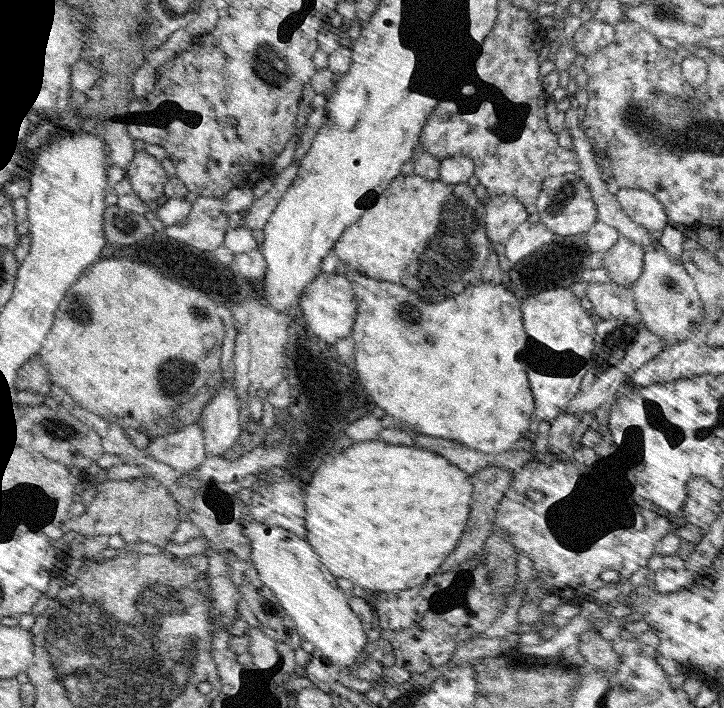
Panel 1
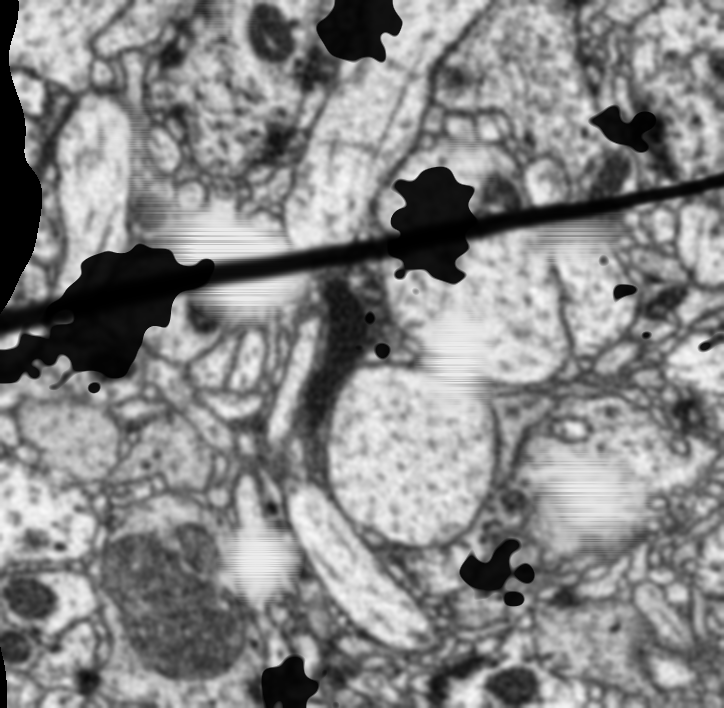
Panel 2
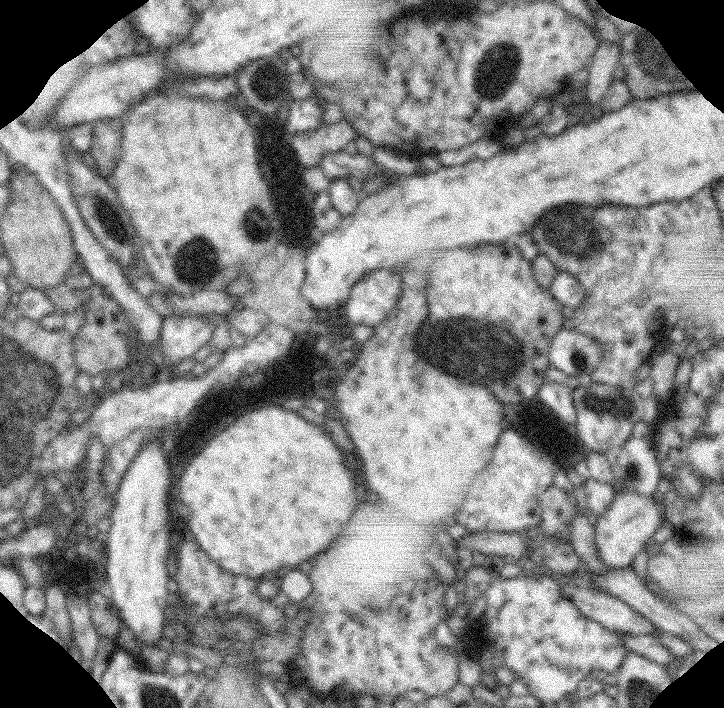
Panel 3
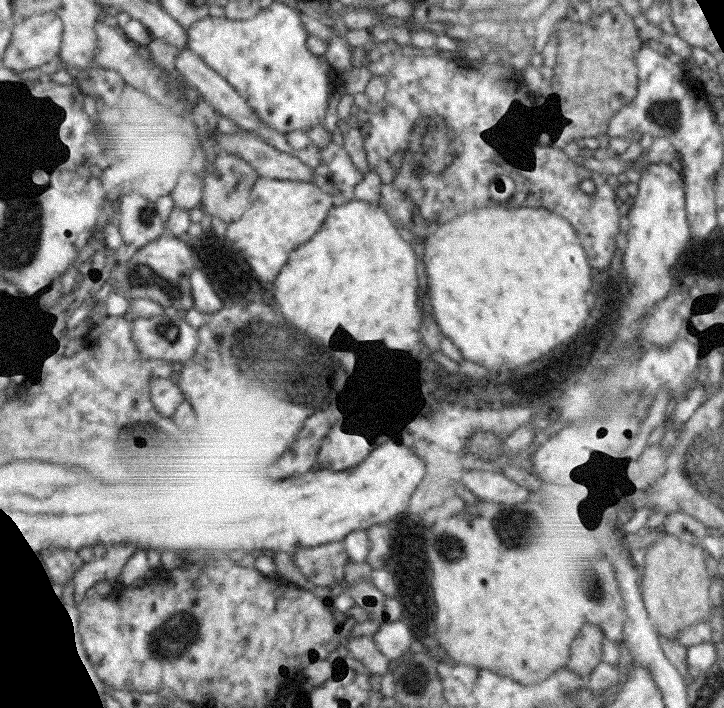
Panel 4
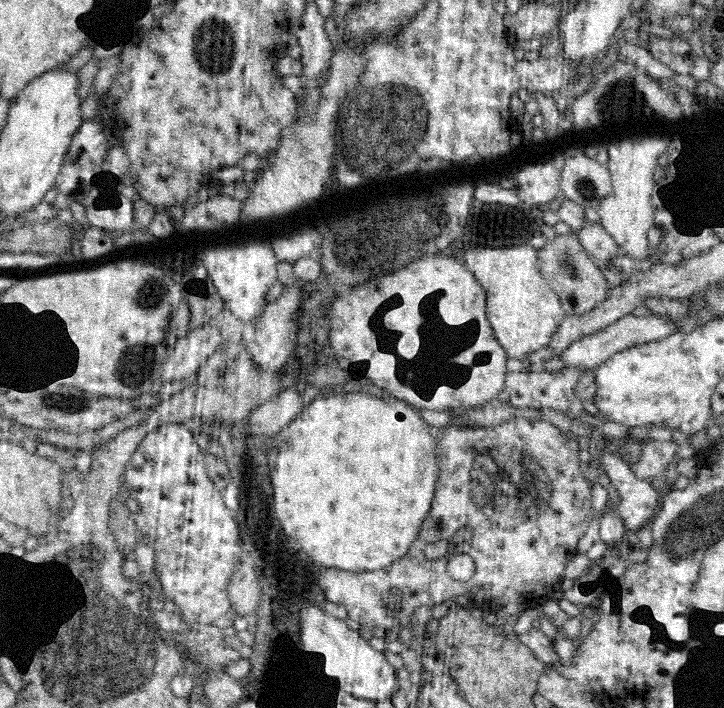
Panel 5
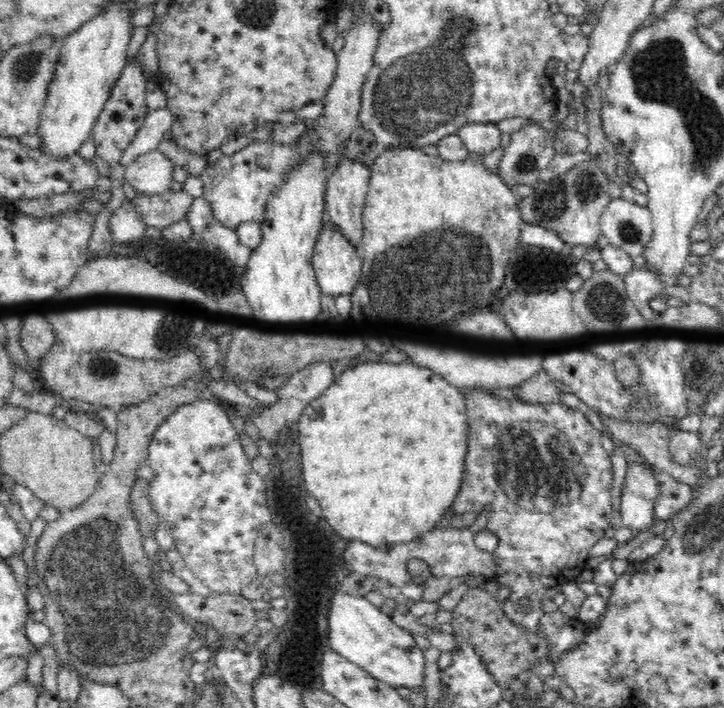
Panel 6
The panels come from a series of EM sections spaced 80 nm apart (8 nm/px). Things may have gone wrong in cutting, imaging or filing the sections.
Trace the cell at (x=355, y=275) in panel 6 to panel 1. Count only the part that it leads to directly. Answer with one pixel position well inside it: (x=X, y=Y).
(x=329, y=307)

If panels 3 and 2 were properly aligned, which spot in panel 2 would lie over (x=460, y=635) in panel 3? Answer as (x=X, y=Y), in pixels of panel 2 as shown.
(x=684, y=419)

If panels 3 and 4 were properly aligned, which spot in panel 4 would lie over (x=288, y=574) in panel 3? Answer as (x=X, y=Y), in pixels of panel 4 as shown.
(x=507, y=202)

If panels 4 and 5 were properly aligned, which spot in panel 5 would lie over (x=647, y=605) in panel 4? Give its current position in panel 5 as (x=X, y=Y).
(x=3, y=440)

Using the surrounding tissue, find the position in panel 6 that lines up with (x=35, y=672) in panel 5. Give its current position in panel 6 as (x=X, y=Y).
(x=53, y=634)

